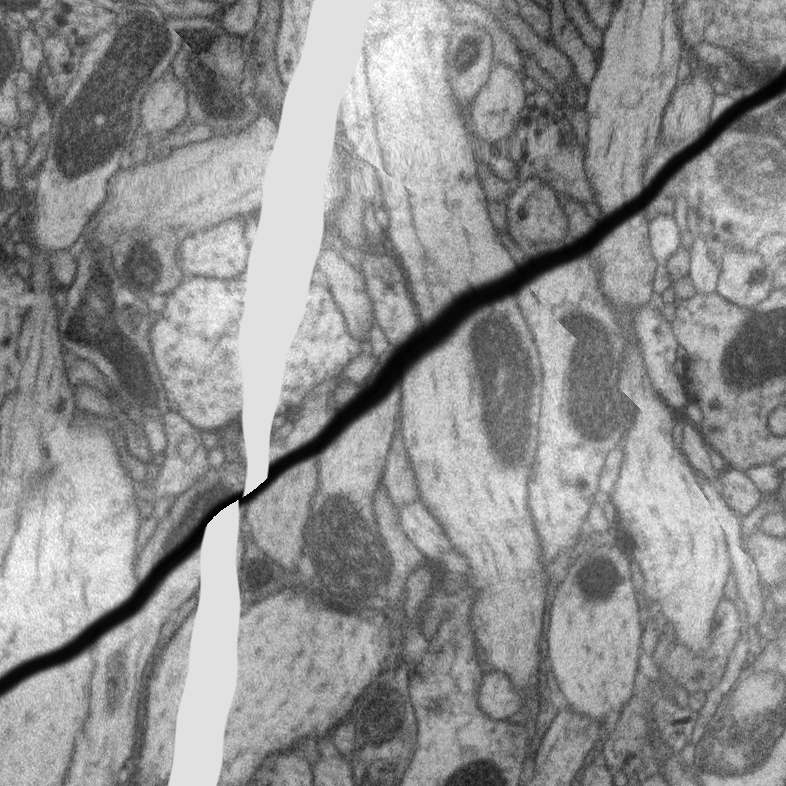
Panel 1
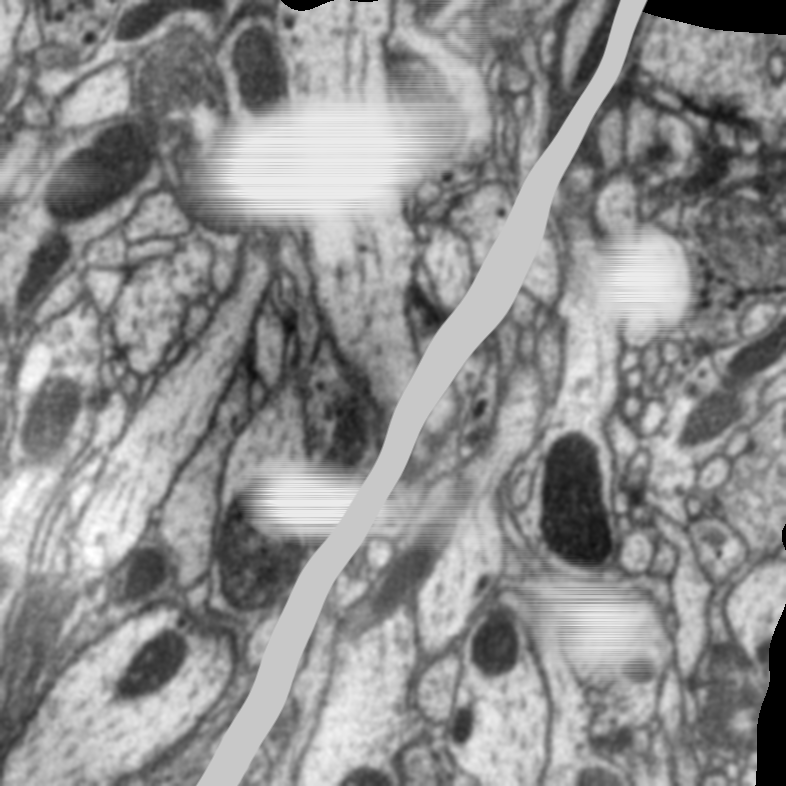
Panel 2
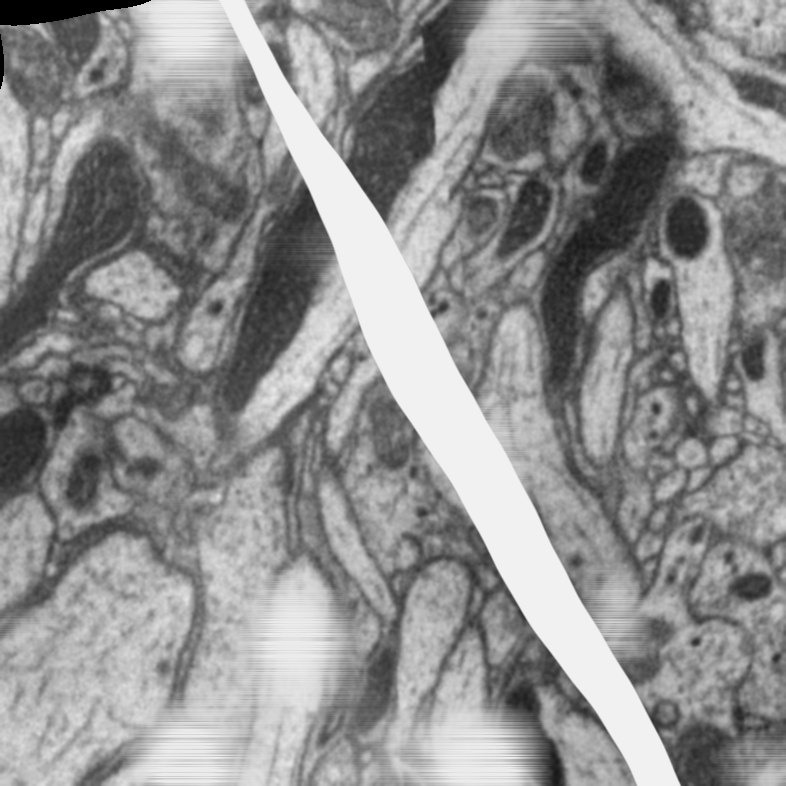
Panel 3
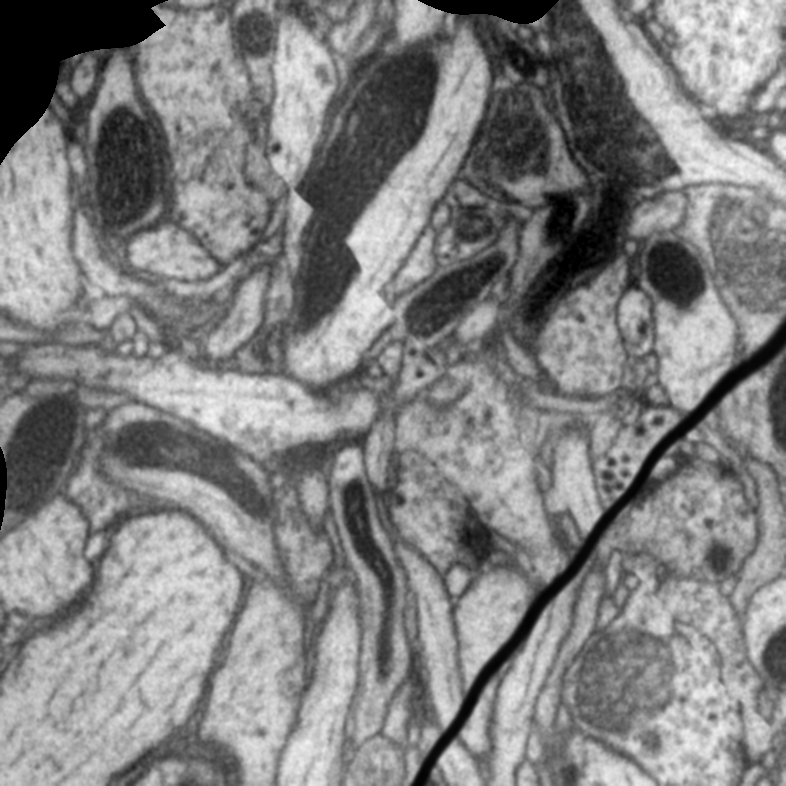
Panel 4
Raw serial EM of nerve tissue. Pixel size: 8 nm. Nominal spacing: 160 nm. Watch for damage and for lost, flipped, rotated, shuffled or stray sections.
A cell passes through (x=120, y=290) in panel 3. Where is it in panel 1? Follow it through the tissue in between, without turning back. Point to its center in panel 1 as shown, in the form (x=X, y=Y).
(x=219, y=253)

